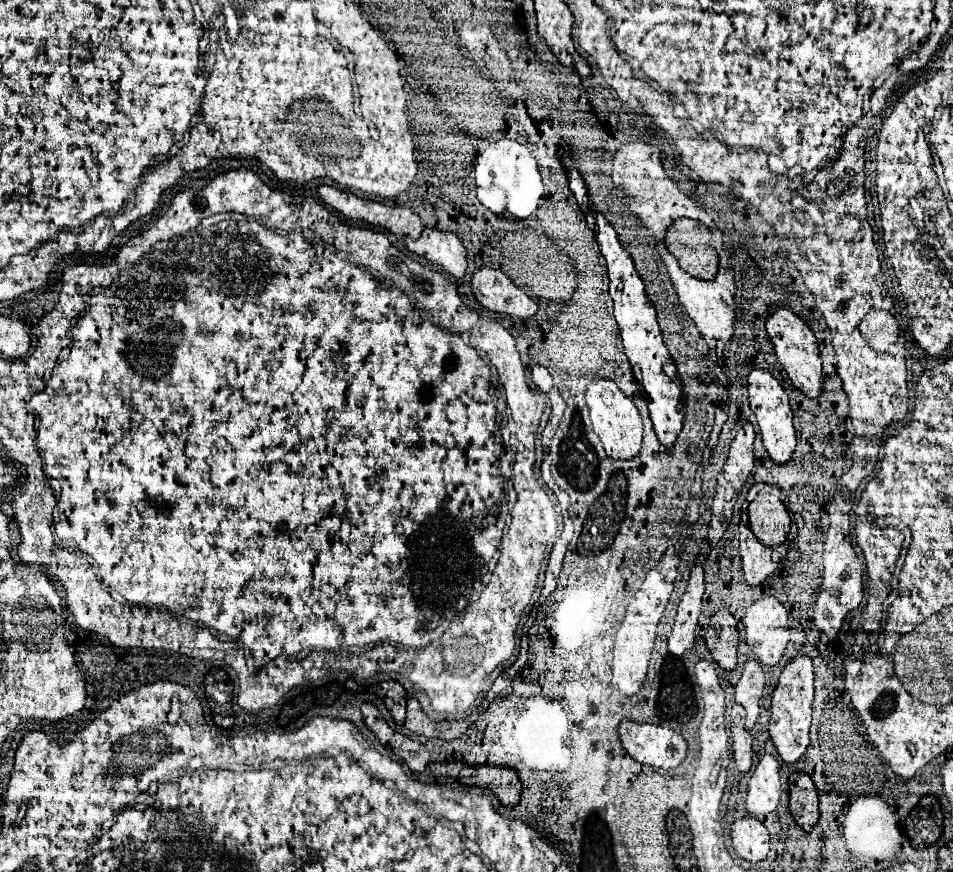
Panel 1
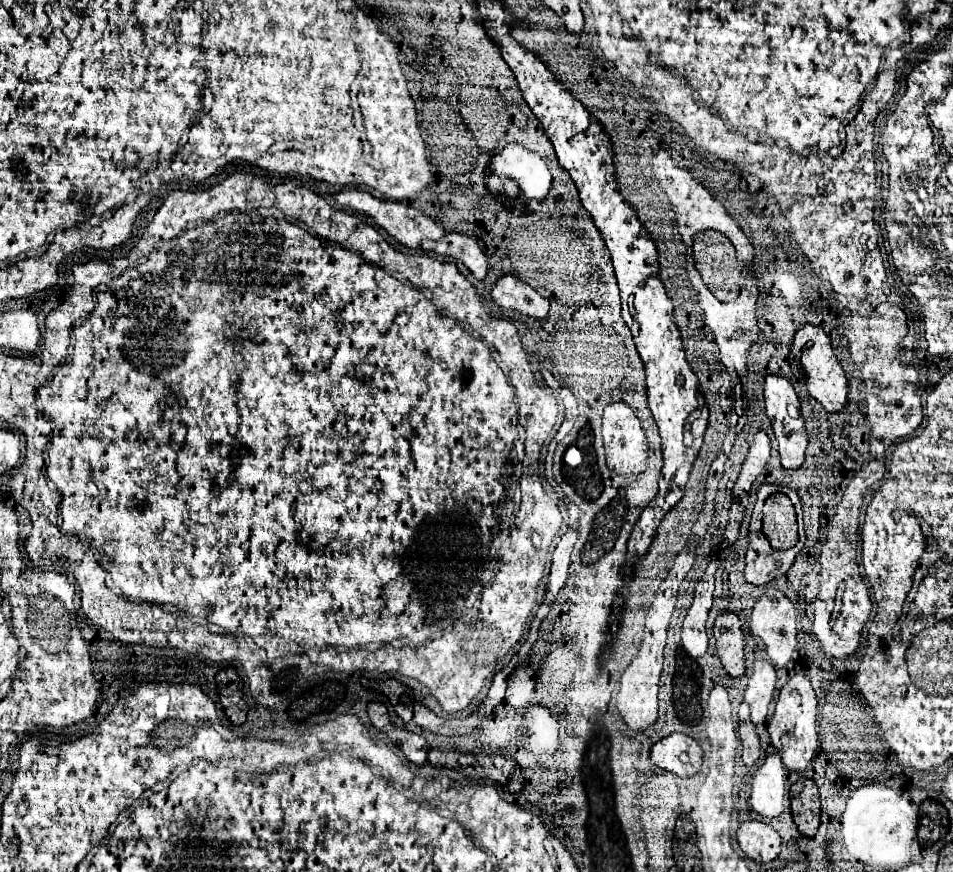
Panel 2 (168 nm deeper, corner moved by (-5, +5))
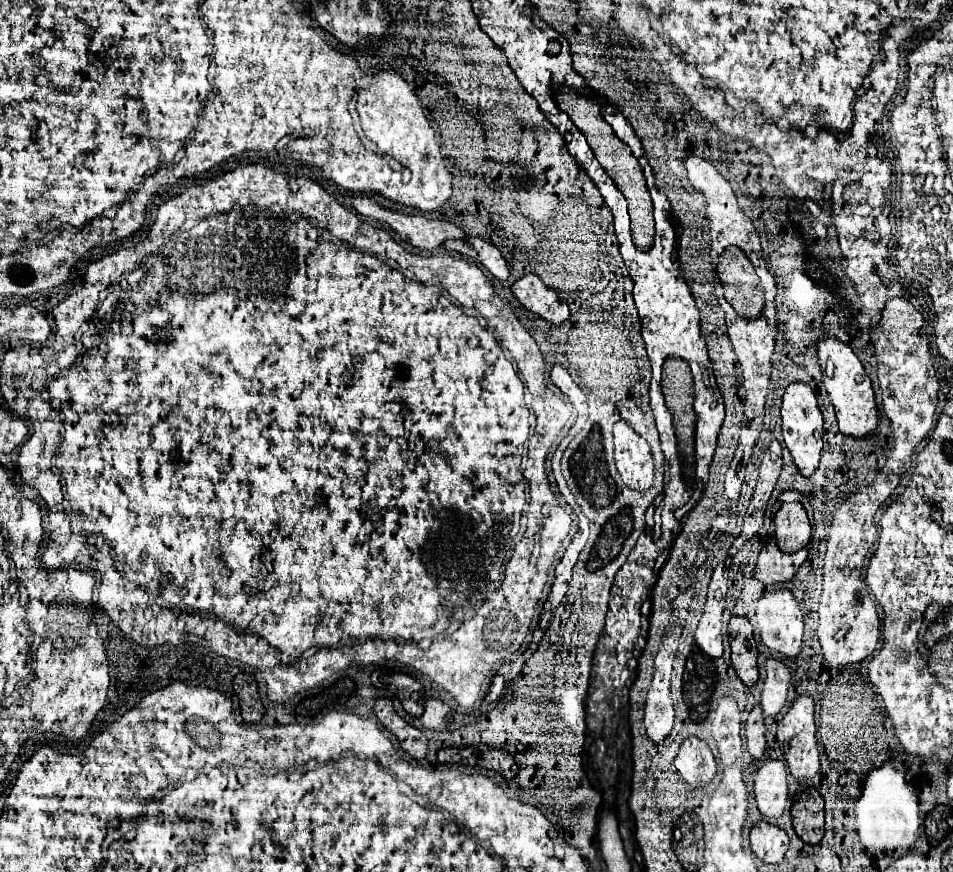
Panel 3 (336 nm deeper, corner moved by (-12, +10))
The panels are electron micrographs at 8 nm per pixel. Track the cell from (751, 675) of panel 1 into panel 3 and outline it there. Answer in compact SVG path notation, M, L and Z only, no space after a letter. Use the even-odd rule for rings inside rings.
M778 659L766 661L766 681L762 689L760 707L764 717L774 717L780 713L780 709L786 705L790 687L790 671L788 667Z

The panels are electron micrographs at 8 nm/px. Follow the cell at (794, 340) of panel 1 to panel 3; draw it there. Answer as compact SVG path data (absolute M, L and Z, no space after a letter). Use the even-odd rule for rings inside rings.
M824 335L816 341L816 351L818 351L820 361L834 363L834 375L832 377L824 375L824 385L826 385L828 397L836 409L836 419L838 419L840 431L844 435L852 435L852 437L870 435L878 425L878 409L876 409L876 401L874 401L872 383L860 363L860 359L852 353L850 345L842 343L836 337L828 337L828 335Z

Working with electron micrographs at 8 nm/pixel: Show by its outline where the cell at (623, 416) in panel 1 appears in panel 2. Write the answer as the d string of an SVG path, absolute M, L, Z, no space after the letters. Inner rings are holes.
M615 402L601 414L601 440L607 452L607 466L617 474L641 474L647 468L647 438L641 430L639 418L625 402Z

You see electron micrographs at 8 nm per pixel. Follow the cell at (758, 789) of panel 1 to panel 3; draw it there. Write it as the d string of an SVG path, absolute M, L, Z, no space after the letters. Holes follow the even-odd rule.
M766 761L754 777L754 795L764 817L780 817L788 799L788 769L784 761Z

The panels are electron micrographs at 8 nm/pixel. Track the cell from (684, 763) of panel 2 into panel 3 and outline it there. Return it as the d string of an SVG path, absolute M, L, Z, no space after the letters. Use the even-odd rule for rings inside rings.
M698 737L684 739L674 759L674 767L692 787L706 785L716 773L714 755L708 743Z

